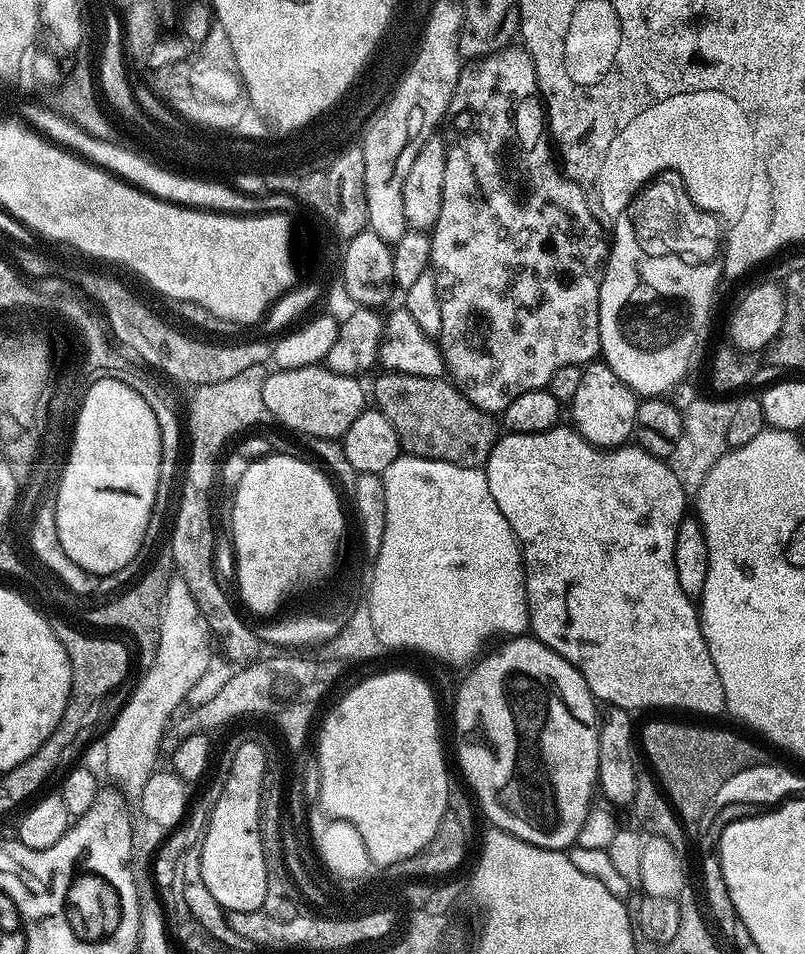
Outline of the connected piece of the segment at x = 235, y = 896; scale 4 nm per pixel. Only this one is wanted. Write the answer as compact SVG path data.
M253 744L237 752L236 763L232 767L233 775L227 775L220 784L220 797L208 816L208 826L204 830L204 841L200 847L200 880L204 888L229 913L254 912L265 907L269 895L264 893L264 881L268 877L264 872L260 857L260 846L256 838L256 797L259 796L260 772L263 772L263 756Z

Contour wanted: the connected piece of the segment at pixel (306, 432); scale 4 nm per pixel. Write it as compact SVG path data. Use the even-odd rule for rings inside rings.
M328 366L272 370L265 375L262 386L264 411L273 421L285 424L292 432L301 432L307 438L336 440L366 411L366 388L355 375L333 372Z

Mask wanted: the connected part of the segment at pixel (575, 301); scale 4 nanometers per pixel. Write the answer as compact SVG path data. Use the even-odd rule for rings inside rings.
M509 46L501 48L499 52L489 56L482 56L478 60L467 61L460 70L454 100L457 105L460 103L465 109L469 106L476 106L478 110L482 110L482 114L486 114L484 130L486 130L490 142L496 142L496 154L498 154L498 160L502 160L502 170L504 172L502 172L502 176L476 174L480 170L474 170L474 162L470 160L470 156L474 156L474 152L472 154L466 152L470 148L464 148L466 156L462 154L462 158L449 158L449 156L445 158L442 210L441 214L438 215L438 222L430 230L431 263L441 273L444 271L452 279L452 285L448 288L448 296L446 292L446 295L440 301L438 347L444 358L444 367L447 375L451 377L456 387L463 392L464 397L475 408L481 408L483 412L503 414L506 406L510 406L510 402L514 402L514 398L547 386L554 374L554 370L558 370L564 364L584 366L597 359L600 352L600 277L610 251L610 240L607 235L604 237L604 228L600 225L601 217L597 215L594 208L594 213L592 213L592 208L588 205L587 198L584 197L585 189L577 184L575 180L568 179L554 159L554 148L550 143L550 132L546 127L546 109L542 103L540 88L536 85L534 62L530 58L528 51L520 46ZM480 184L482 184L482 198L472 198L474 194L478 194L478 186Z

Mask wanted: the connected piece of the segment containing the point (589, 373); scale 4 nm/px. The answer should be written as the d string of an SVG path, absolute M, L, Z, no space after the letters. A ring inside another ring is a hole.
M592 362L584 368L582 383L570 402L575 431L579 432L589 444L601 449L612 450L623 445L637 427L637 393L628 388L614 374L614 370L603 362Z

